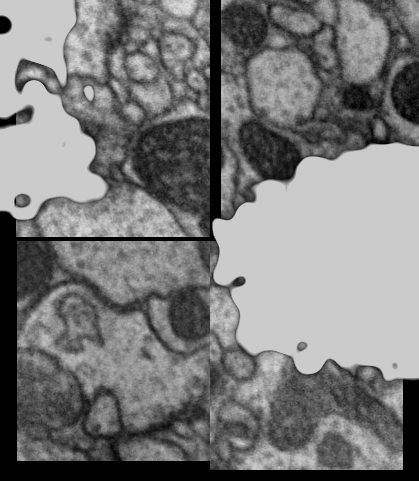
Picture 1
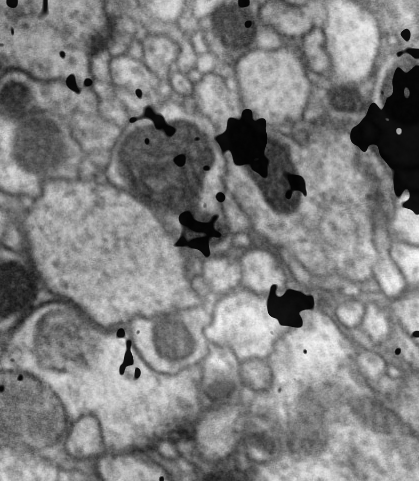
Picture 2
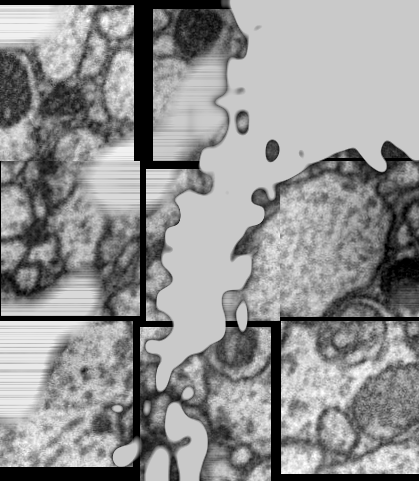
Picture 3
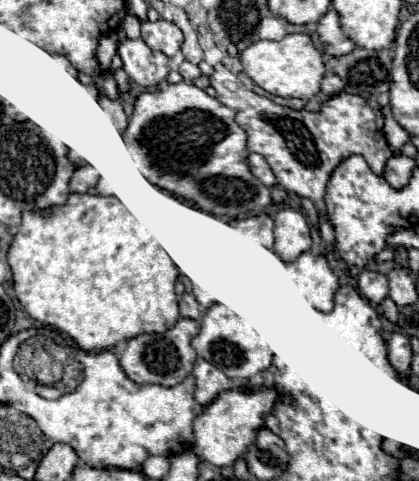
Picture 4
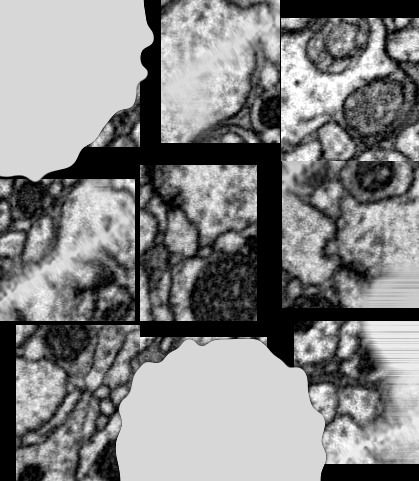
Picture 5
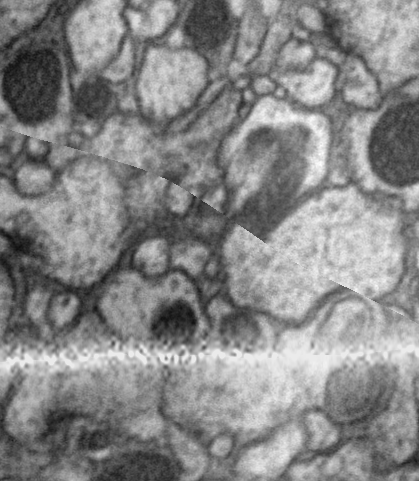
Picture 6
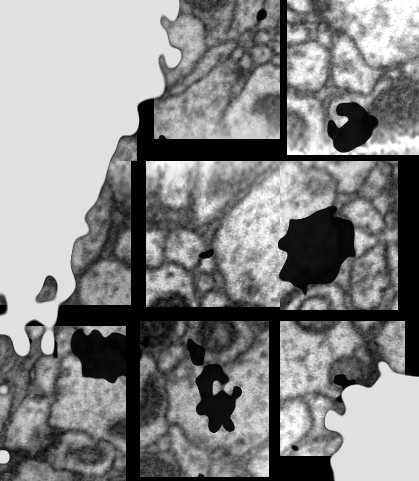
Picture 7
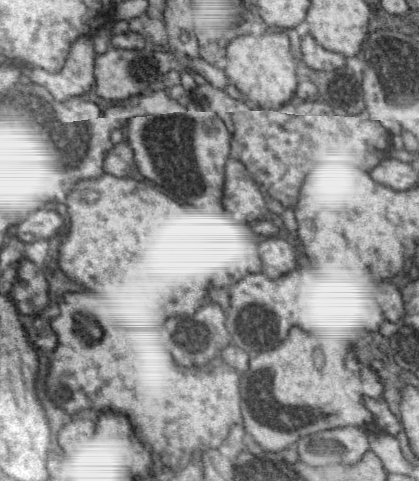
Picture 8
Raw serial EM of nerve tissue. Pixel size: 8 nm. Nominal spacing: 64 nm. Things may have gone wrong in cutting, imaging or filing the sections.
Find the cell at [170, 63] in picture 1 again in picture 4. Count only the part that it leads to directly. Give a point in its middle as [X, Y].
[165, 36]

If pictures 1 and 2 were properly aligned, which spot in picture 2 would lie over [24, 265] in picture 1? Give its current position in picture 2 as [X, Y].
[7, 286]

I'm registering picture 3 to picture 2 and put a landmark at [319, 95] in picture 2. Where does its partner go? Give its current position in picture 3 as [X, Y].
[93, 99]

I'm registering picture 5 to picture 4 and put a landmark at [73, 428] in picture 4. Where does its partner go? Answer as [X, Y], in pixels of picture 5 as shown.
[316, 106]

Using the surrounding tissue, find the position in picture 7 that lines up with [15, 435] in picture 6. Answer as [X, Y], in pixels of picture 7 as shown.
[17, 450]

